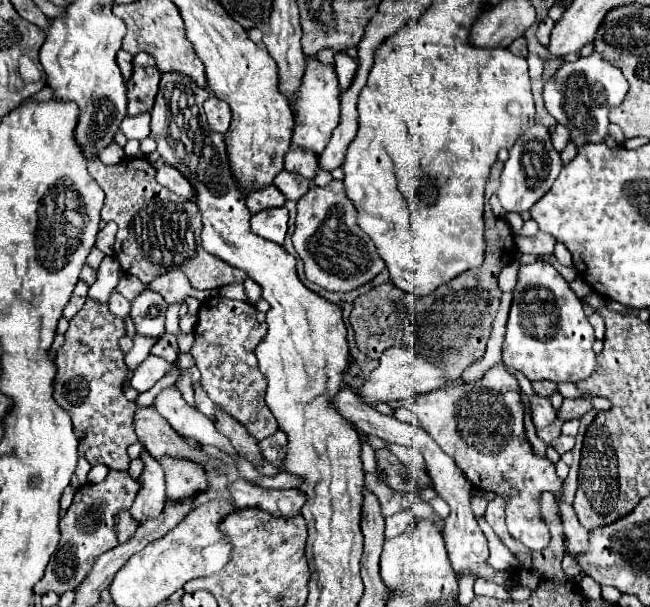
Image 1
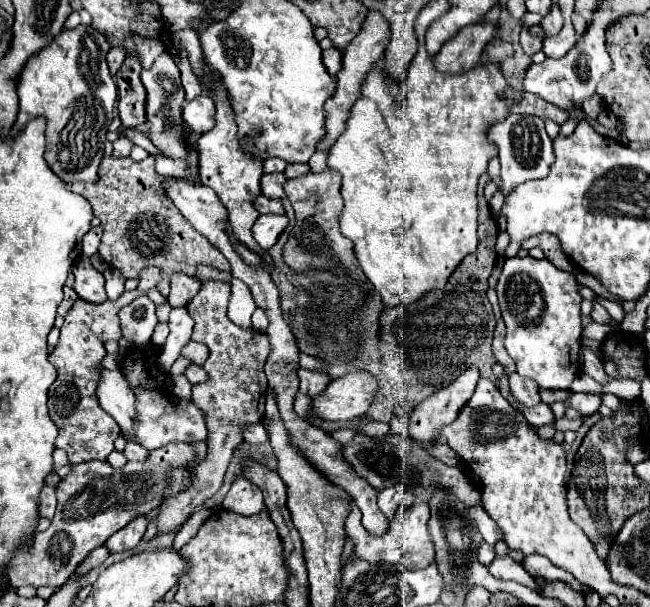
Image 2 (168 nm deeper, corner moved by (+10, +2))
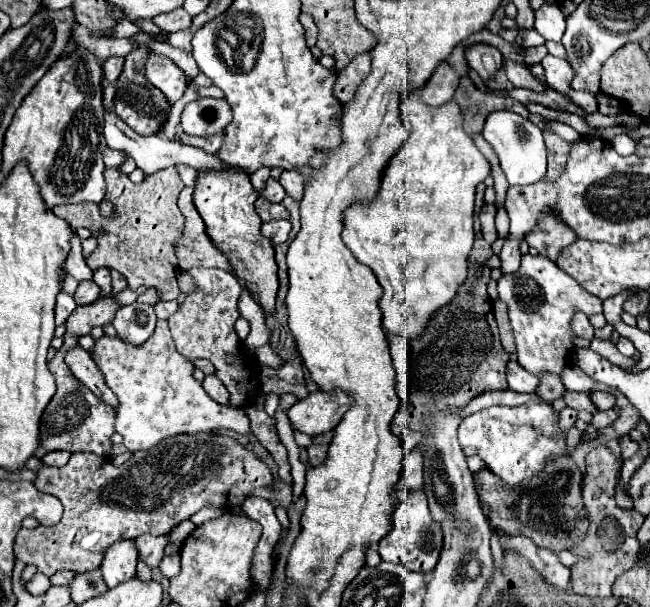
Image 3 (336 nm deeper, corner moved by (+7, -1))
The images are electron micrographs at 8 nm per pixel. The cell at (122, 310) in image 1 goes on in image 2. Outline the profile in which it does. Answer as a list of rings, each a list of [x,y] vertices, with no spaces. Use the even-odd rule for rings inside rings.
[[[87,256],[77,258],[77,262],[73,264],[73,276],[75,276],[73,290],[77,292],[79,298],[93,304],[101,304],[101,300],[107,300],[105,278],[91,266]]]

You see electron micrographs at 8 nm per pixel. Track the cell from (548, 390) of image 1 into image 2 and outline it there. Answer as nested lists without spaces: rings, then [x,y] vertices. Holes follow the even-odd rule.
[[[541,390],[541,400],[547,402],[547,404],[553,404],[553,402],[565,402],[569,398],[569,390]]]

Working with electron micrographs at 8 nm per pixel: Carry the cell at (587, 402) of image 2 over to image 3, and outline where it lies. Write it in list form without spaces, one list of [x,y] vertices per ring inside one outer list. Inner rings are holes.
[[[594,391],[594,393],[590,393],[590,399],[598,411],[606,411],[606,409],[614,407],[614,397],[606,391]]]

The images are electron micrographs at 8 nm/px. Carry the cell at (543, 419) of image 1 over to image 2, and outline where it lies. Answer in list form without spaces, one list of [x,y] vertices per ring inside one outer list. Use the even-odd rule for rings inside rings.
[[[517,372],[509,376],[509,388],[511,388],[511,394],[517,400],[521,400],[525,406],[533,406],[541,402],[537,384],[533,384],[533,380],[525,380],[523,376],[517,376]]]

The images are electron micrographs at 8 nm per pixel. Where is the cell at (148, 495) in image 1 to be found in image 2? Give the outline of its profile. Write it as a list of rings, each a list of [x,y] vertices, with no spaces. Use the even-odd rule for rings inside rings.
[[[137,518],[129,526],[121,528],[117,534],[109,536],[109,540],[105,542],[105,548],[109,550],[109,554],[133,550],[139,544],[139,540],[143,538],[145,530],[147,530],[147,518]]]

